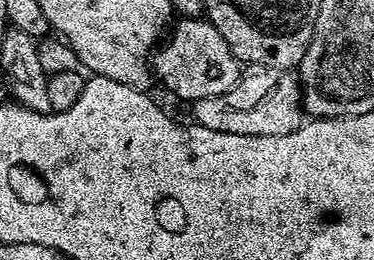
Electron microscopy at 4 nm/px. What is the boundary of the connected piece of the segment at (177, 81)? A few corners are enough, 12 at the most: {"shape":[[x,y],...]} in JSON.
{"shape":[[182,16],[153,77],[187,104],[228,92],[243,67],[205,17]]}

